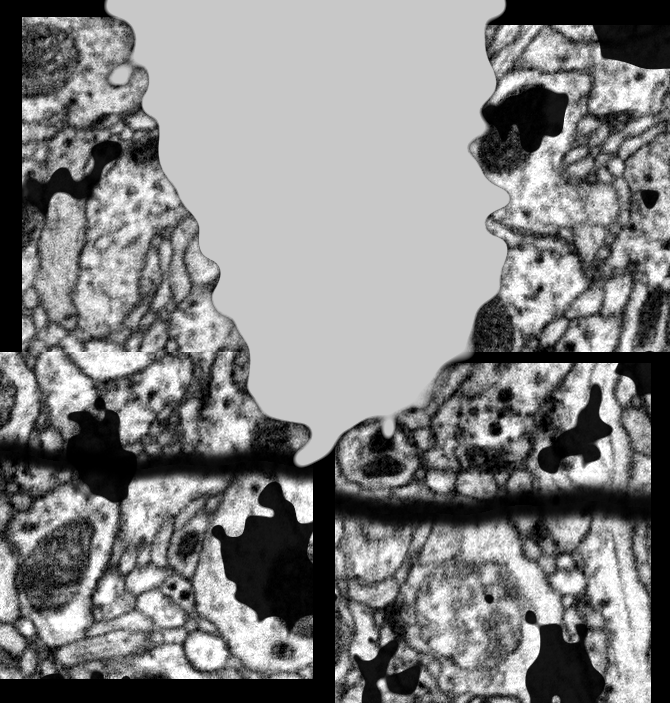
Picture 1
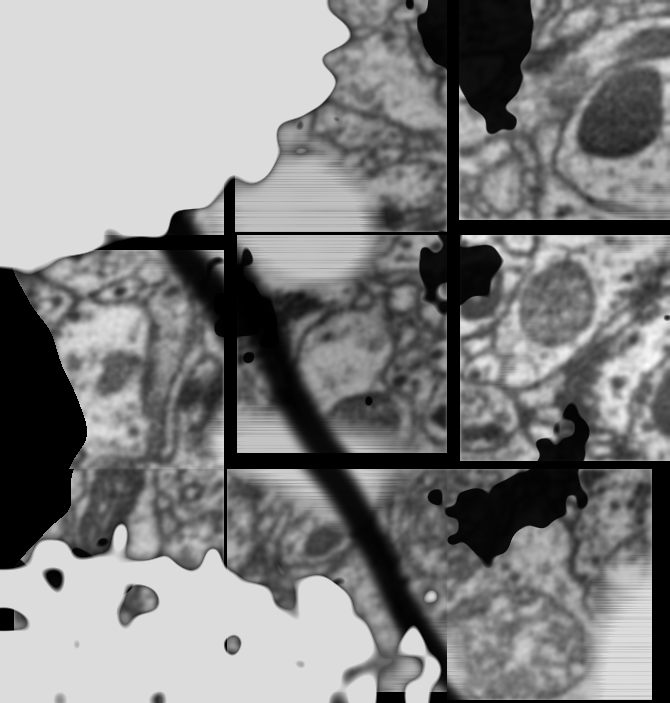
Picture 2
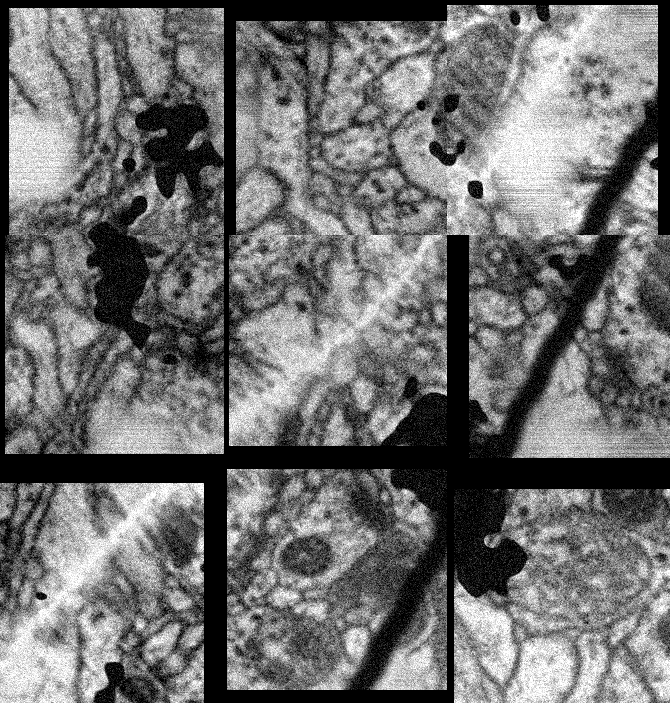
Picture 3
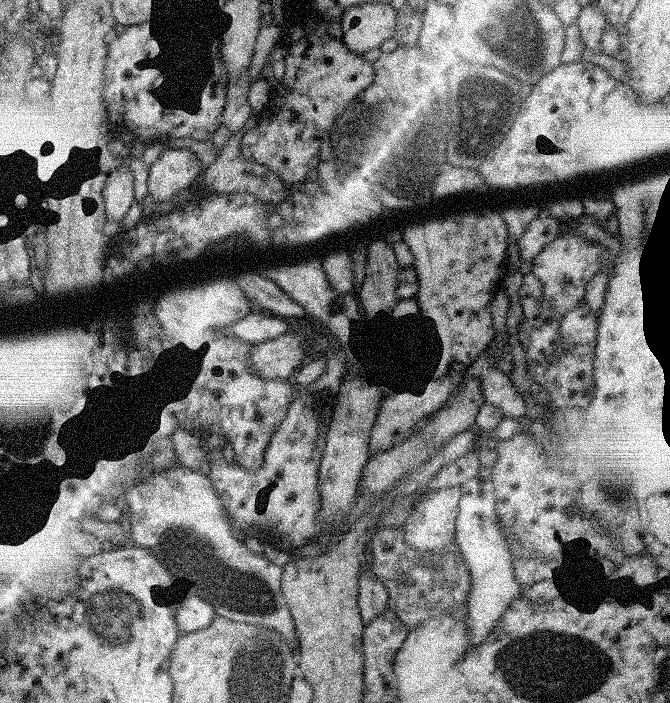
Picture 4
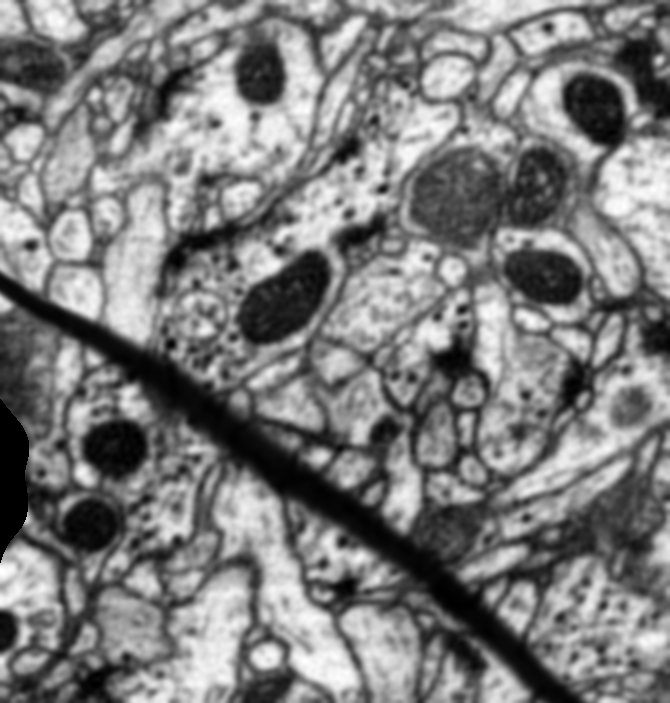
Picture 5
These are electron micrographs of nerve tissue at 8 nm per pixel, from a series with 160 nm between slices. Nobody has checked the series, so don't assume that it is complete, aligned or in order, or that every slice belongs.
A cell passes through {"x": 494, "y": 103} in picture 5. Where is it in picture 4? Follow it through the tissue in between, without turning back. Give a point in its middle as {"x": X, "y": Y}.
{"x": 438, "y": 22}

